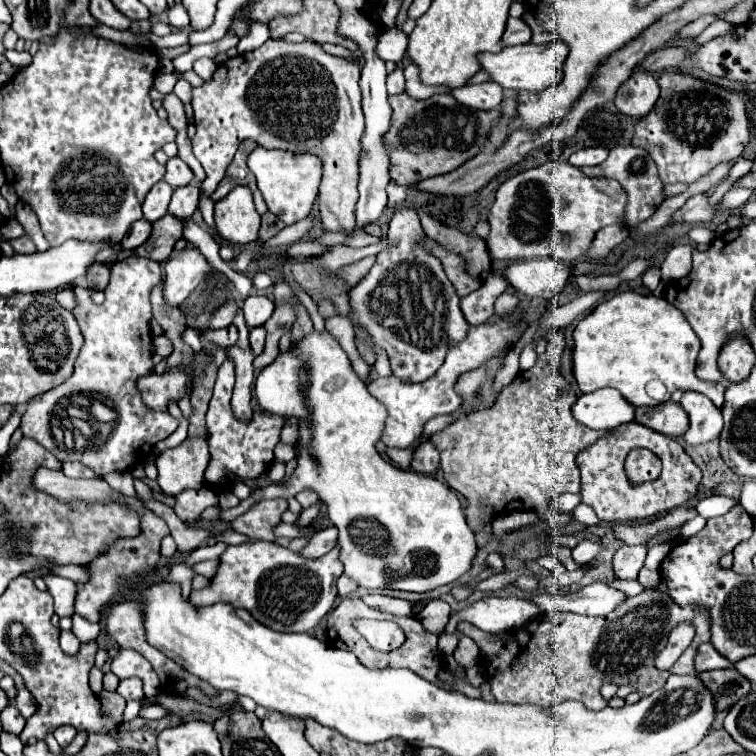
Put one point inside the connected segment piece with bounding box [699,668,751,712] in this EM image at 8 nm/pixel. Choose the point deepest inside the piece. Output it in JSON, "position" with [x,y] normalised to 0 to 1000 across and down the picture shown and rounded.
{"position":[962,907]}

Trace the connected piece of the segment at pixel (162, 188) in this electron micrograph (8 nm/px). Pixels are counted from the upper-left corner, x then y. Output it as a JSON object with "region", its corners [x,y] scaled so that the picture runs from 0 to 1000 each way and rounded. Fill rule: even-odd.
{"region":[[[216,238],[208,241],[197,251],[197,257],[194,257],[192,267],[189,267],[189,286],[192,286],[192,291],[205,294],[205,291],[216,288],[221,283],[221,272],[224,272],[226,257],[229,257],[229,246],[224,246]]]}

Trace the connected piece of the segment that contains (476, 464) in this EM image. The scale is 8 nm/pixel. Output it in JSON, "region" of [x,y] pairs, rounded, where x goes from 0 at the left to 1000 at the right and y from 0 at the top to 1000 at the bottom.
{"region":[[[737,434],[726,444],[724,466],[713,471],[702,489],[687,492],[649,542],[626,545],[570,577],[570,585],[583,598],[583,619],[591,640],[618,661],[615,680],[626,704],[642,696],[636,685],[639,672],[655,680],[708,675],[731,701],[758,688],[755,677],[742,677],[731,667],[742,653],[763,653],[769,648],[761,606],[774,590],[798,579],[800,571],[779,569],[758,553],[755,537],[763,521],[739,492],[745,463],[747,434]]]}

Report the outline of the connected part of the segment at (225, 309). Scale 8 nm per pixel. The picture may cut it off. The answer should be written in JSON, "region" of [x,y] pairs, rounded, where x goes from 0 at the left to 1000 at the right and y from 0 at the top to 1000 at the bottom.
{"region":[[[302,396],[296,402],[294,402],[286,413],[279,418],[279,426],[276,431],[279,434],[300,434],[308,423],[308,415],[313,413],[316,402],[311,397]]]}

